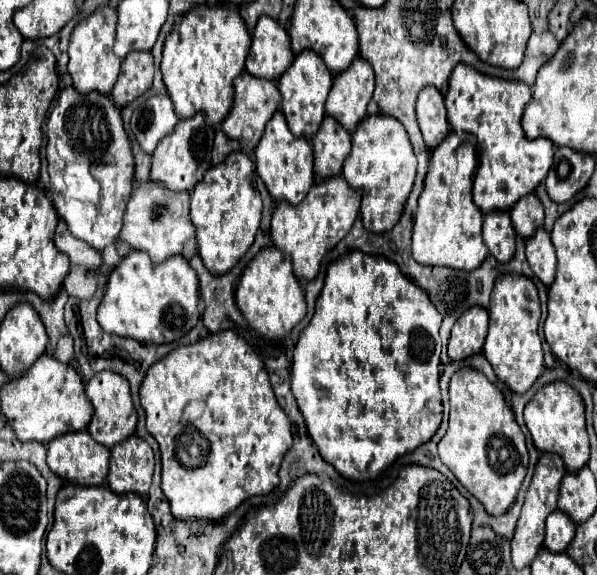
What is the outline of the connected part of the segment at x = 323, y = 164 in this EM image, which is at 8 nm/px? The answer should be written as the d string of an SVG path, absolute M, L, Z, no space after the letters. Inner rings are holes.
M325 116L321 128L313 136L315 154L315 174L317 178L337 176L341 172L343 160L351 148L351 134L337 120Z

